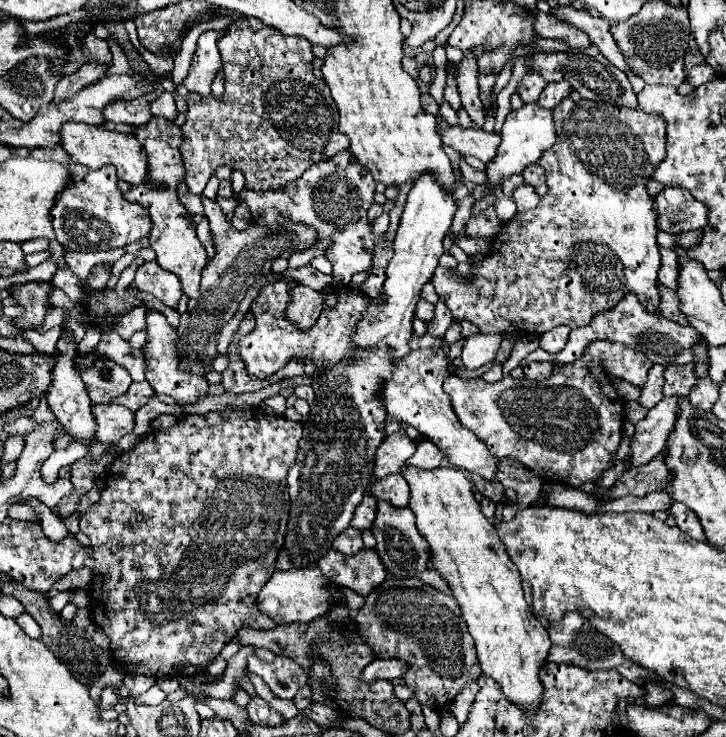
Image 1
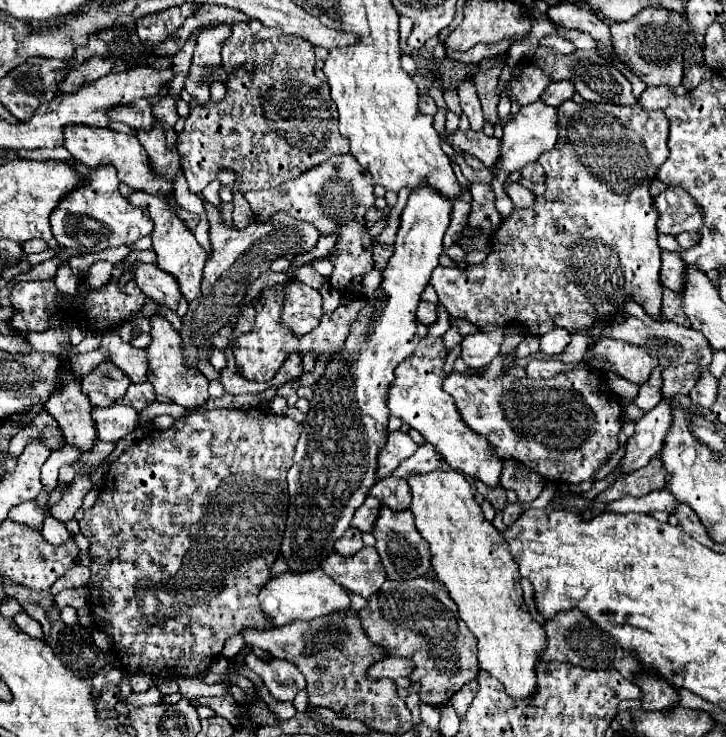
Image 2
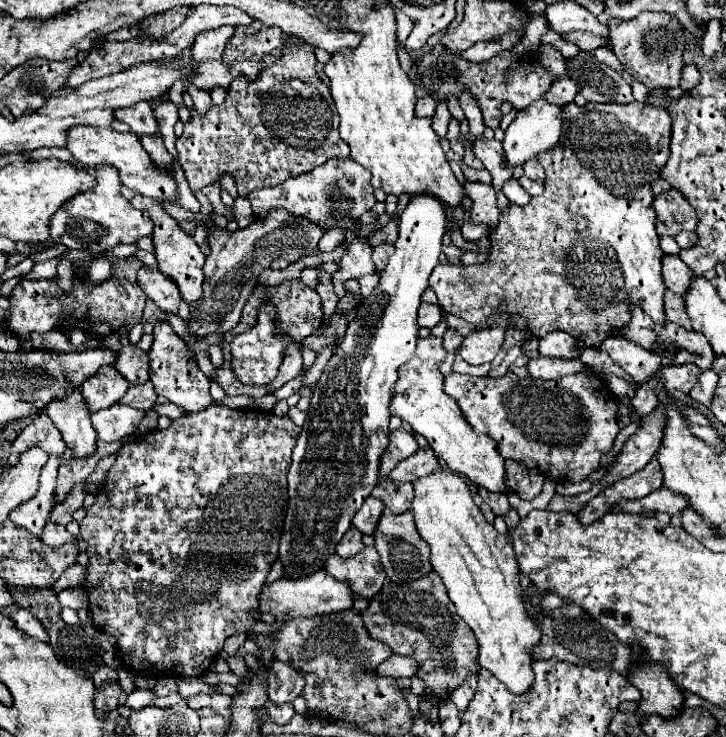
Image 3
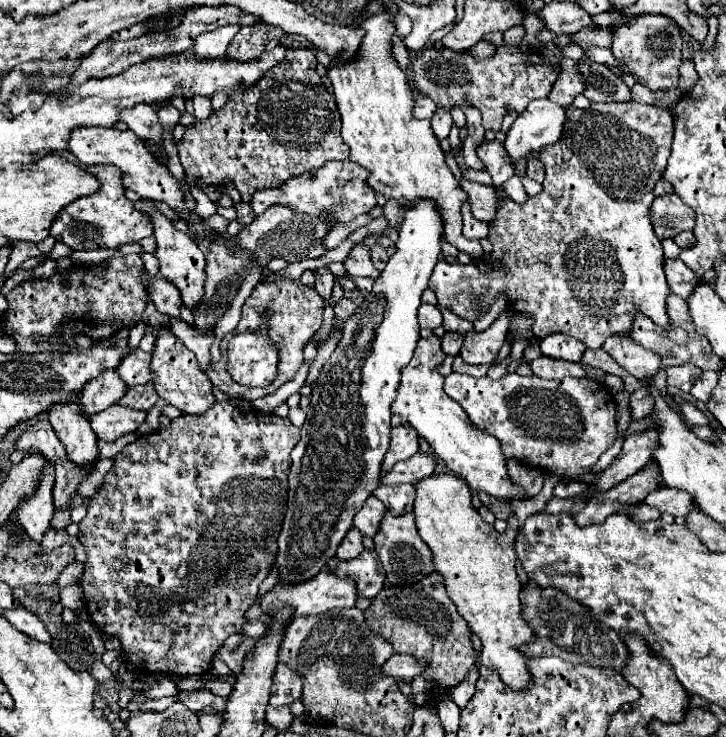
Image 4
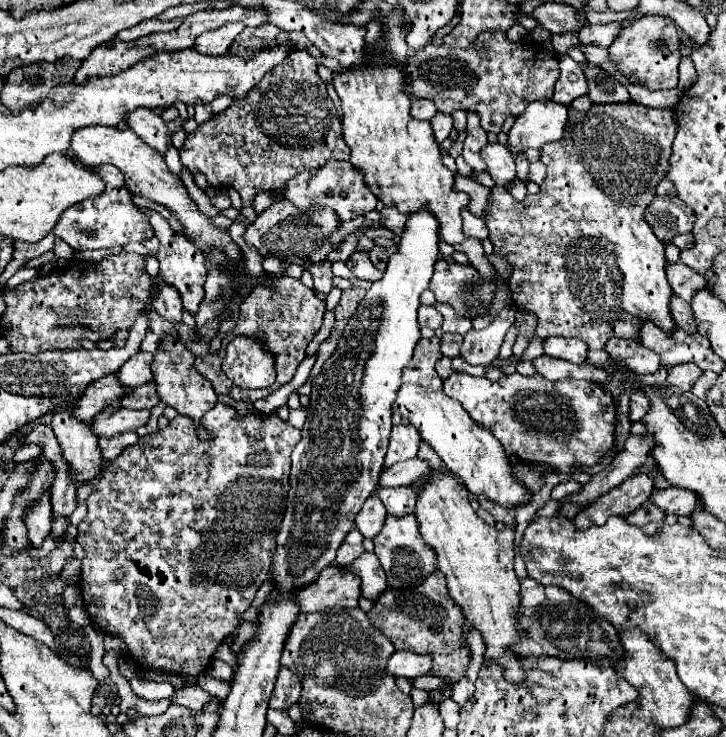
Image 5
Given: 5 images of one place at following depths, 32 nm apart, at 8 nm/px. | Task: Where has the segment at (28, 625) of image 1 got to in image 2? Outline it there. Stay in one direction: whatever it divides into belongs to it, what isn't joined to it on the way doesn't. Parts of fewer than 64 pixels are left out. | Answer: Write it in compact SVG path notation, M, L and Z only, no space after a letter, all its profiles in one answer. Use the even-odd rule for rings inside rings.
M24 610L18 614L18 616L14 616L14 622L28 634L28 636L32 636L32 638L43 639L43 631L40 628L40 624L30 616L30 614L26 614Z

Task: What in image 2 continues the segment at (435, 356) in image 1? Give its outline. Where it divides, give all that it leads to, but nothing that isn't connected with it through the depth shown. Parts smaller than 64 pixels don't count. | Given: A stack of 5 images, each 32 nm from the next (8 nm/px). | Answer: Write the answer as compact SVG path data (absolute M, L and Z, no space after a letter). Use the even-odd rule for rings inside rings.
M414 352L398 364L394 372L396 380L388 388L388 410L434 444L436 452L440 452L454 470L478 476L488 486L498 486L502 460L492 452L490 444L482 436L476 436L476 432L466 428L466 424L456 416L452 398L442 390L442 380L446 378L446 372L442 370L444 360L446 358L426 358L424 354Z

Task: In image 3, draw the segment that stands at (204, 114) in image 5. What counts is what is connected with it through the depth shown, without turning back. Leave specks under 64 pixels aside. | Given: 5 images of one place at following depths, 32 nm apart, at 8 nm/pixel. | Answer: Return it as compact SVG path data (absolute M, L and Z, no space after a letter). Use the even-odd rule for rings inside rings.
M188 82L186 86L188 86L188 94L190 94L192 100L194 100L194 108L196 108L198 112L206 112L206 110L210 108L210 104L212 104L212 102L210 102L210 94L208 94L206 90L202 92L202 90L196 88L192 82Z

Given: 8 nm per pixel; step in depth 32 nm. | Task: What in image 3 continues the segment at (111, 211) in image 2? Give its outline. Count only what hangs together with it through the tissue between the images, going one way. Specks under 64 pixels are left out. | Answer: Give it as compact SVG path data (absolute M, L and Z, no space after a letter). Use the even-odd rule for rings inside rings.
M100 166L92 170L96 186L90 192L80 192L72 196L68 202L58 208L58 212L50 220L50 234L56 244L64 244L66 248L86 250L86 252L104 252L112 250L118 244L134 244L142 236L152 234L152 220L148 212L136 210L122 194L118 172L112 166Z

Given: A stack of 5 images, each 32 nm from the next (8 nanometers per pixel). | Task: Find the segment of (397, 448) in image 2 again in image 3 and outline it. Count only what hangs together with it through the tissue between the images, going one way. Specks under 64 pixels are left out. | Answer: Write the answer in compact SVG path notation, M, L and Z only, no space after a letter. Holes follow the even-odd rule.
M400 428L400 430L390 432L388 448L384 450L384 454L380 458L380 476L386 478L396 468L396 464L400 460L412 456L412 452L416 452L416 448L418 448L418 444L408 430Z

